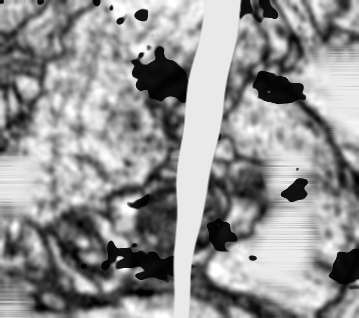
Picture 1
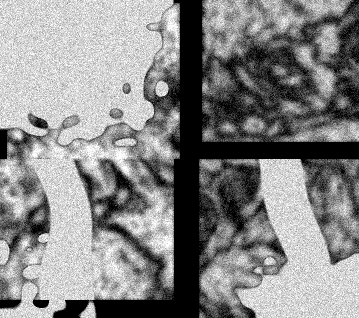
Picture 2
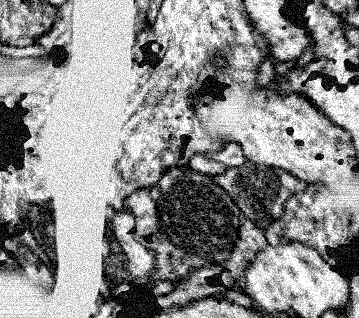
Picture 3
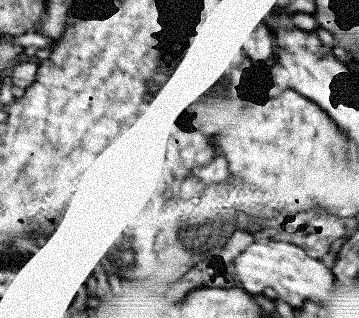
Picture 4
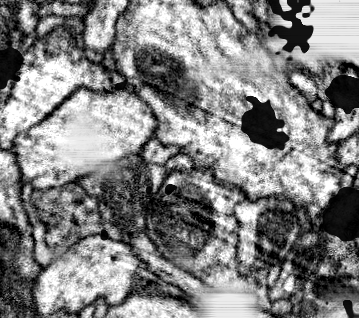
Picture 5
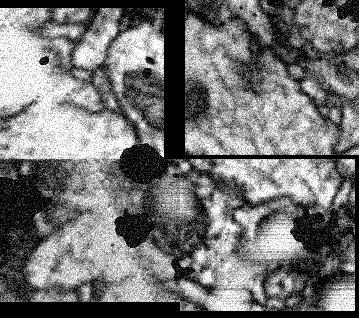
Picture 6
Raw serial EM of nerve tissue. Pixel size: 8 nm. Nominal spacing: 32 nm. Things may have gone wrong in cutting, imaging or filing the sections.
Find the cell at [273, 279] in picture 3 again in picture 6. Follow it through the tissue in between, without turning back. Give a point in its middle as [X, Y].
[94, 245]

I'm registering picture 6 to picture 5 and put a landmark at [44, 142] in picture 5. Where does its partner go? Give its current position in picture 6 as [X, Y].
[24, 133]

